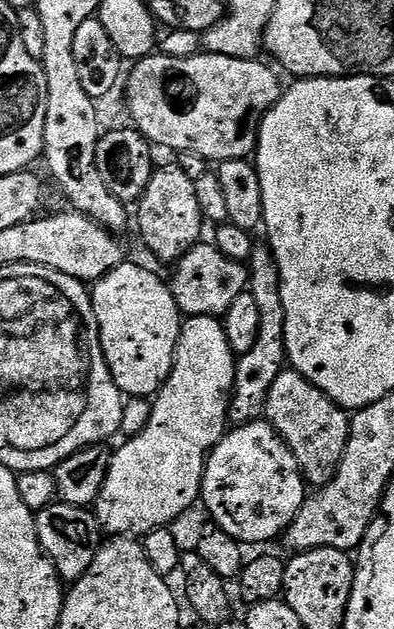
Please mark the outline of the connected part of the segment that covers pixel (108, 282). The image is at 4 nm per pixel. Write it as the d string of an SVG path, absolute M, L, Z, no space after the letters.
M126 260L92 283L91 297L108 374L122 395L152 399L169 379L183 321L168 281Z

